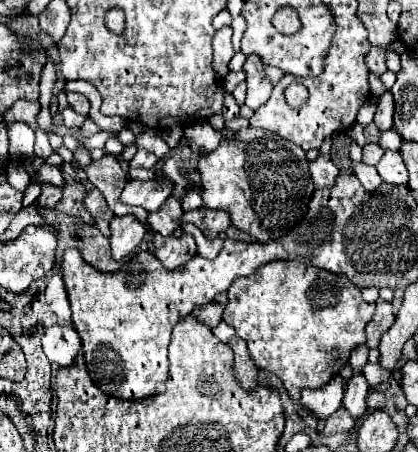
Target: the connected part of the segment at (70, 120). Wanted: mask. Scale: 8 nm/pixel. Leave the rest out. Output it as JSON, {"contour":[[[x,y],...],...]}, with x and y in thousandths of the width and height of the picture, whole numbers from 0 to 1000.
{"contour":[[[158,237],[158,241],[148,246],[148,259],[153,259],[153,277],[158,277],[163,285],[191,285],[191,281],[201,277],[201,268],[206,268],[206,254],[191,254],[191,250],[182,250],[182,246],[167,241],[167,237]]]}

